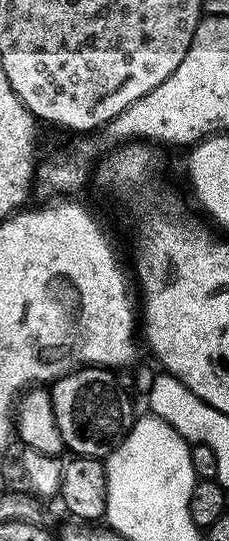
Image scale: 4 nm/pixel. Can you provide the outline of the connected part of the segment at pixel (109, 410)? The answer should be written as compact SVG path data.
M78 368L76 372L65 374L61 379L50 385L51 401L53 402L53 418L57 418L57 430L61 430L63 447L75 456L98 456L106 458L111 451L124 440L131 429L131 400L125 389L119 385L114 371L109 368Z

